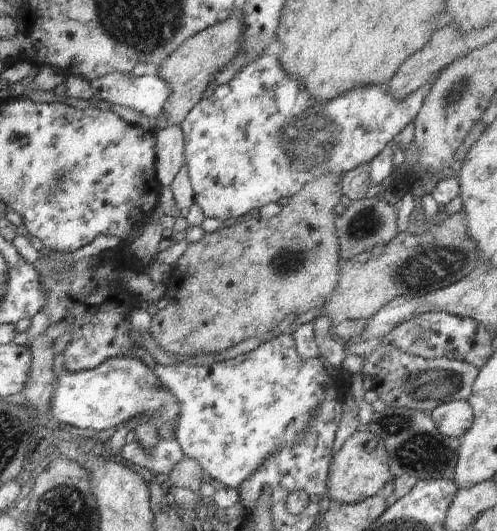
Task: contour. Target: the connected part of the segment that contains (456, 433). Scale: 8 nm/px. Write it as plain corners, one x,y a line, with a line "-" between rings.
464,400
441,403
441,406
432,409
429,415
441,434
459,440
474,421
471,405

